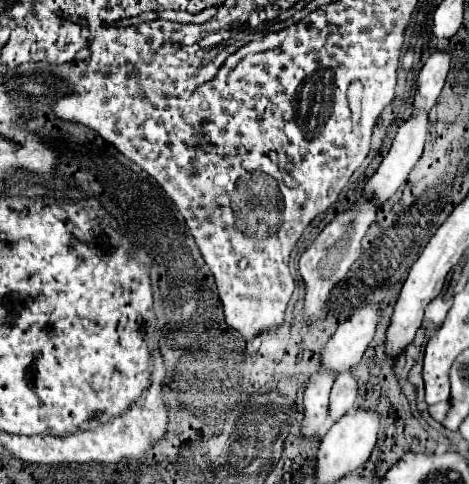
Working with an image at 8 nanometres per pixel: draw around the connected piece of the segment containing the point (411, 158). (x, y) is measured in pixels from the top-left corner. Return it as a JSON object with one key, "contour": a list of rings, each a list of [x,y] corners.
{"contour":[[[412,117],[398,129],[398,135],[394,137],[394,143],[392,143],[388,155],[384,157],[378,171],[366,181],[366,187],[364,187],[366,197],[374,199],[374,205],[378,205],[378,207],[384,205],[398,191],[398,187],[406,181],[406,177],[410,175],[410,171],[414,169],[414,165],[418,163],[418,159],[422,155],[426,133],[428,133],[428,117]]]}

